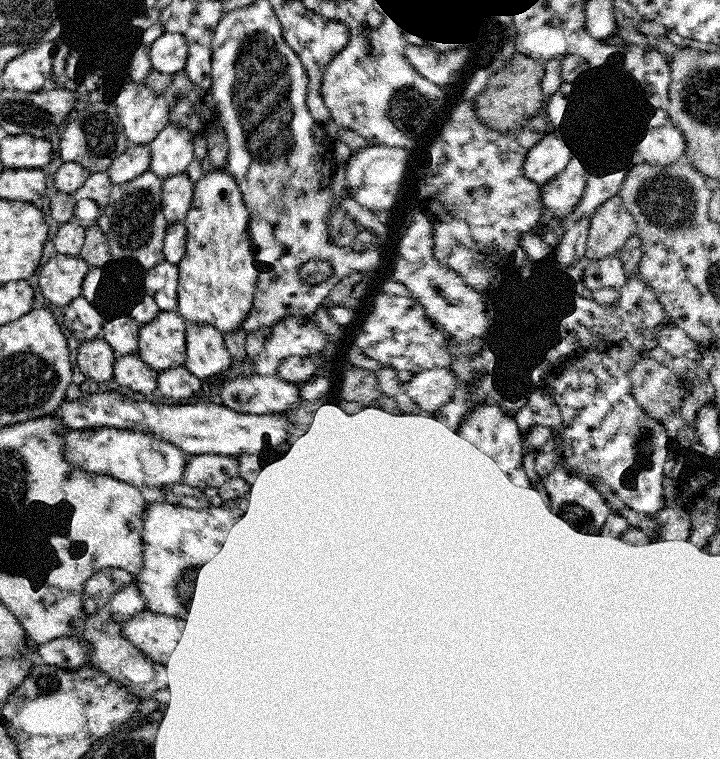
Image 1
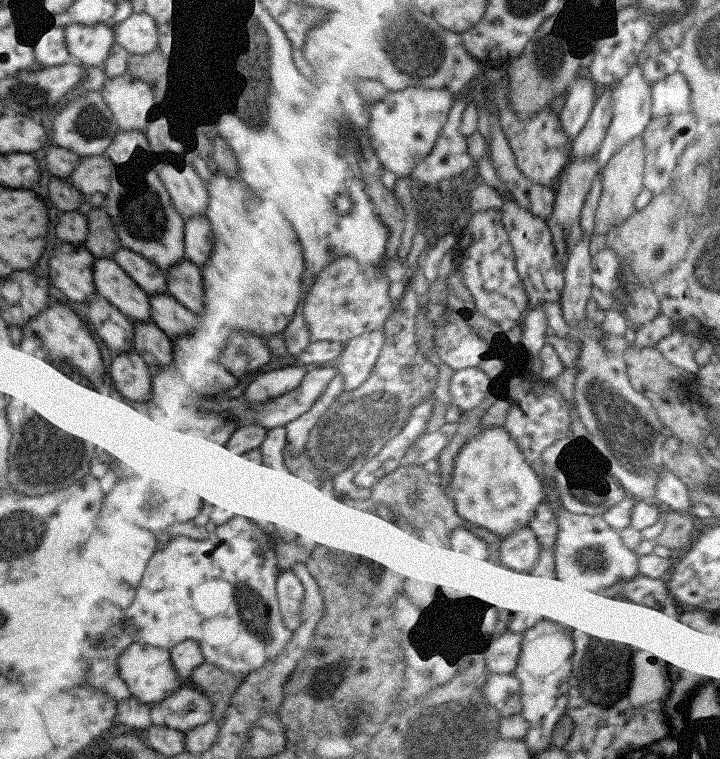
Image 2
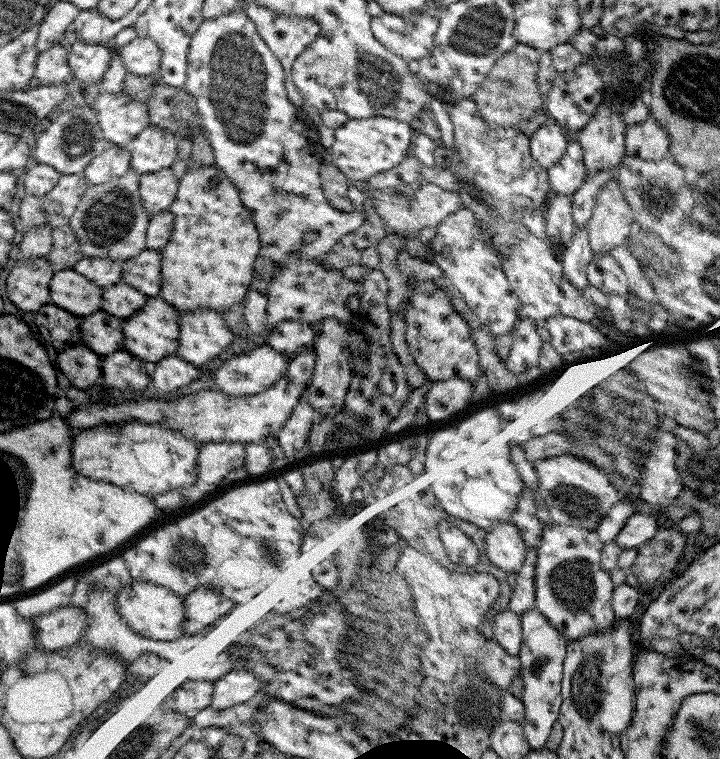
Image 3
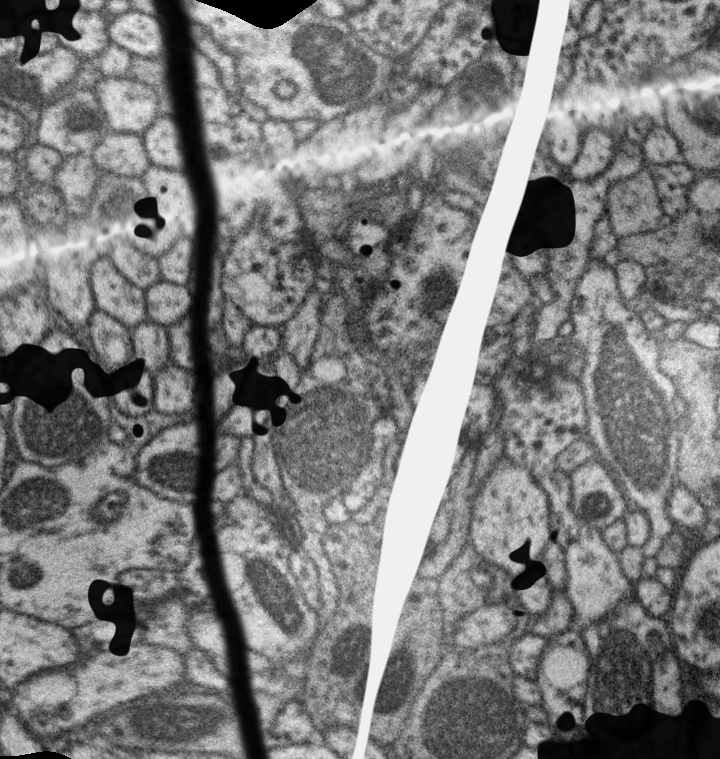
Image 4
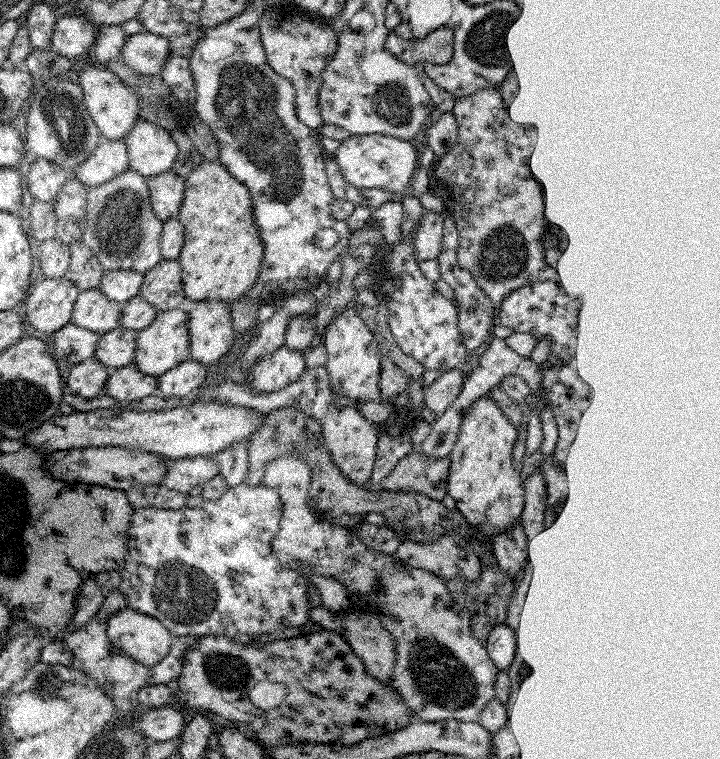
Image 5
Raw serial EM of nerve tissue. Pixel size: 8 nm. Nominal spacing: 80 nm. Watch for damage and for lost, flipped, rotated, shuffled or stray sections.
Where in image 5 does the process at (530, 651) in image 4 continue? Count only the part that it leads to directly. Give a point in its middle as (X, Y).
(502, 646)

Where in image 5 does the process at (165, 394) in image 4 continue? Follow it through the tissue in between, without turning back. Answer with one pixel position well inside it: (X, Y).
(129, 384)

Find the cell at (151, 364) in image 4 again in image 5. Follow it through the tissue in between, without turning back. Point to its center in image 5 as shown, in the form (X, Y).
(116, 347)

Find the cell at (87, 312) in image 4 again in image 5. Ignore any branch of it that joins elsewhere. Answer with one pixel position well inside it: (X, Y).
(50, 308)

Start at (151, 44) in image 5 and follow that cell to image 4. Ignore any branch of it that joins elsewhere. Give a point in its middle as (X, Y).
(137, 32)

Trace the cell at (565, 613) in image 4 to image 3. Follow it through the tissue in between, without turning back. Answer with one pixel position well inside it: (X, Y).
(523, 586)

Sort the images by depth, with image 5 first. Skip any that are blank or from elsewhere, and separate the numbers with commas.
5, 1, 3, 2, 4

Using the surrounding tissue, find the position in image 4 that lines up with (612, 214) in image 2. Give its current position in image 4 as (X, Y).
(633, 228)

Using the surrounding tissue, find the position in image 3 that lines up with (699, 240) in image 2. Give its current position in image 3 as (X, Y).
(705, 262)

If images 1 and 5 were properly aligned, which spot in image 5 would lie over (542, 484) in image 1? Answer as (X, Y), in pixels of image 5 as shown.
(537, 485)

